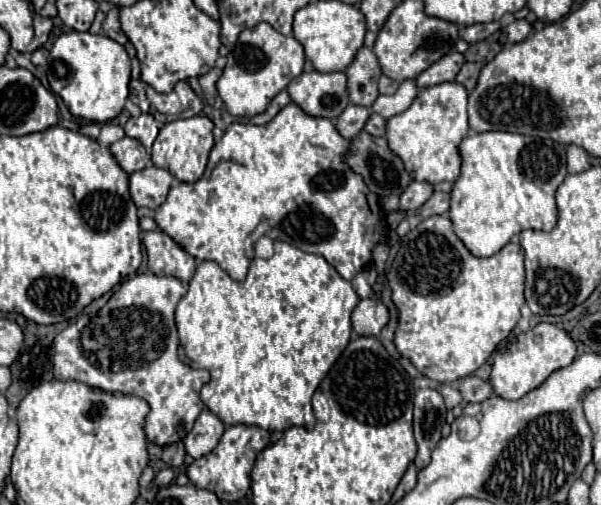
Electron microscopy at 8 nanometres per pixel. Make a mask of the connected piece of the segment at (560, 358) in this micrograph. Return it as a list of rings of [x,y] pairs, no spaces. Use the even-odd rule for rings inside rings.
[[[540,323],[540,325],[532,327],[530,331],[516,335],[514,343],[510,343],[506,351],[502,351],[502,353],[498,351],[494,355],[492,371],[490,371],[492,391],[504,399],[520,399],[530,389],[538,387],[542,381],[546,381],[546,377],[552,371],[570,365],[574,361],[574,357],[576,357],[576,345],[570,339],[570,335],[552,323]]]

